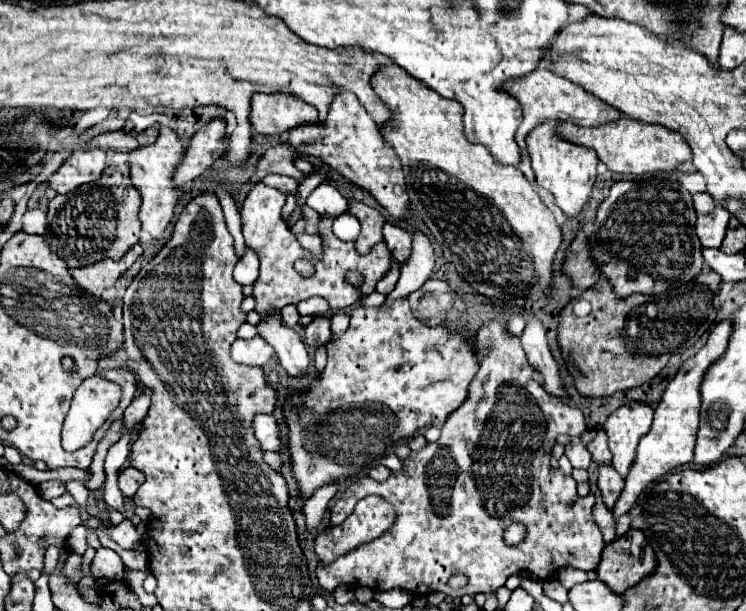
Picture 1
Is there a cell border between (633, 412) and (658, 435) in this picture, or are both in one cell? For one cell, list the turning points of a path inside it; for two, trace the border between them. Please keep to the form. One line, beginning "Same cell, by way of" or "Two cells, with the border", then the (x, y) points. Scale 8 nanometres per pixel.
Two cells, with the border (625, 480), (635, 461), (640, 439), (651, 429), (654, 410)

